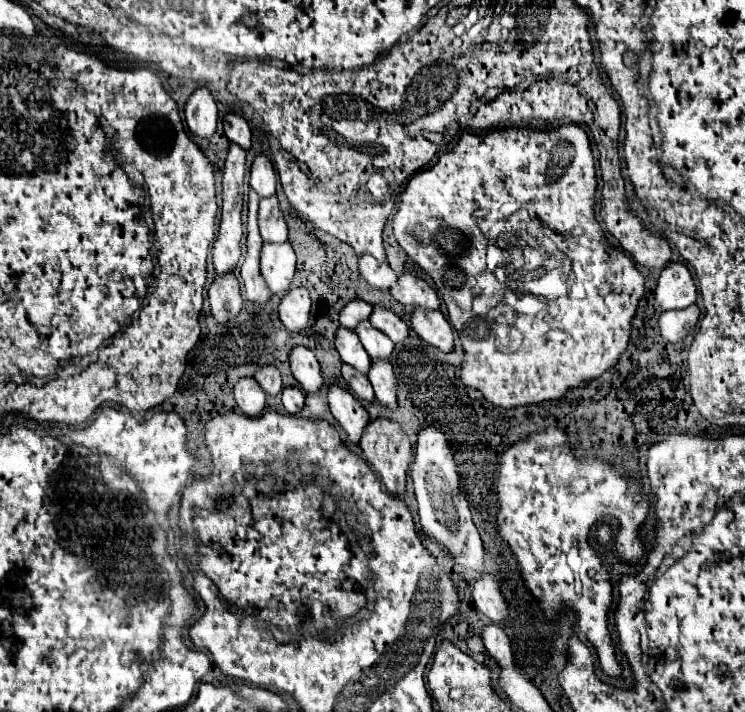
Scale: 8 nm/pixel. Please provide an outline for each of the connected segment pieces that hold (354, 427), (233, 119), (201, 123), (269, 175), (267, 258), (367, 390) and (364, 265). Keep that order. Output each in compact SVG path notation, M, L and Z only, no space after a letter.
M331 382L327 388L329 388L327 400L329 400L329 406L331 406L335 420L343 426L343 430L349 434L349 438L353 442L359 442L361 432L369 422L367 410L363 408L363 404L351 392L343 390L335 382Z
M233 112L225 114L223 116L223 132L231 142L241 144L243 150L249 150L249 146L251 146L251 130L249 130L249 124L247 124L247 120L243 116L233 114Z
M197 88L185 104L185 122L193 136L211 138L217 130L217 104L209 88Z
M263 154L255 156L253 166L251 166L251 174L249 174L249 182L251 182L251 188L259 196L273 196L275 194L277 174L275 174L275 168L267 156L263 156Z
M289 242L263 244L261 274L273 294L283 296L291 288L291 280L295 276L295 252Z
M343 364L341 372L343 372L343 378L345 378L345 382L349 384L351 392L353 392L359 400L371 402L371 400L375 398L375 396L373 396L371 382L369 382L367 376L361 376L361 372L357 372L355 368L349 368L349 364Z
M371 254L359 256L359 272L377 290L389 290L397 282L397 274L389 268L389 264L377 262Z

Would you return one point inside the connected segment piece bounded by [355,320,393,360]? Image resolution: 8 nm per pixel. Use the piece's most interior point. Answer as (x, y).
(377, 345)

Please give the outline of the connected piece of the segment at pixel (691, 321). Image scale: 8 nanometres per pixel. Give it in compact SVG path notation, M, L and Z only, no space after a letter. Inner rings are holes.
M691 304L689 308L681 310L667 310L659 318L661 336L669 342L681 342L689 332L695 330L695 324L701 316L701 310L697 304Z

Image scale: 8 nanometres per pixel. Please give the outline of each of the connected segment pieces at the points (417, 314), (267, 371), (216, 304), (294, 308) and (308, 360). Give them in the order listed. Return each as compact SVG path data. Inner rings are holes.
M413 308L411 330L427 344L441 348L443 352L453 350L453 330L441 310L429 312L427 308Z
M269 364L269 366L263 366L261 370L257 370L255 372L255 380L261 384L265 394L277 396L283 390L283 386L281 386L281 372L277 370L275 364Z
M233 272L225 276L215 276L209 288L209 304L211 304L211 312L217 318L217 322L227 322L237 316L243 300L241 300L239 282L233 276Z
M291 288L279 302L279 318L287 330L303 330L309 320L309 292L307 288Z
M295 346L289 354L289 364L295 380L305 392L317 392L323 386L319 362L315 354L305 346Z

